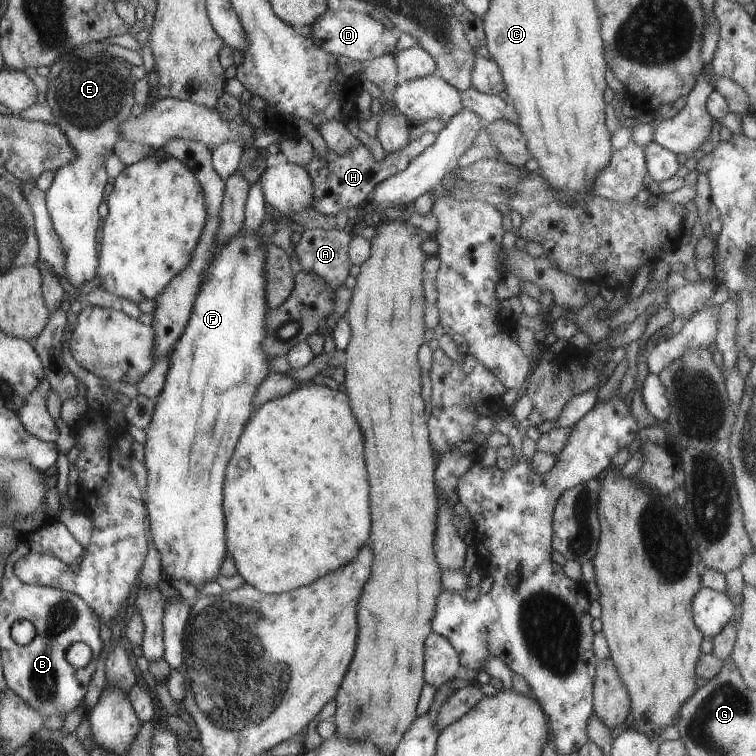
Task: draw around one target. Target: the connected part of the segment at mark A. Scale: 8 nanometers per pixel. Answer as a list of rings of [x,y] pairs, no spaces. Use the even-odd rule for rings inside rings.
[[[304,229],[300,242],[294,247],[294,252],[300,260],[302,270],[312,272],[314,276],[322,278],[330,290],[337,290],[344,284],[351,267],[349,246],[352,235],[339,230]]]

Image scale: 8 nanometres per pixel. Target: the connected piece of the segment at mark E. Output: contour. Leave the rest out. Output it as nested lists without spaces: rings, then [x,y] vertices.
[[[99,41],[88,42],[82,46],[76,46],[70,52],[64,52],[52,66],[47,76],[48,86],[45,103],[52,110],[56,124],[66,134],[70,146],[76,152],[76,158],[64,166],[60,166],[54,172],[52,186],[45,190],[46,202],[52,224],[58,233],[62,250],[64,250],[64,270],[66,280],[74,286],[90,282],[97,274],[98,267],[98,226],[102,224],[102,217],[98,213],[98,206],[104,200],[104,188],[107,184],[106,160],[114,153],[114,146],[120,140],[118,126],[122,120],[130,116],[136,100],[134,98],[134,79],[131,70],[134,66],[119,56],[112,56],[106,49],[108,44]]]

